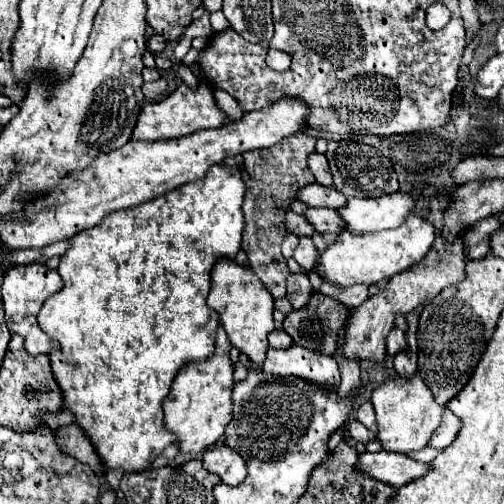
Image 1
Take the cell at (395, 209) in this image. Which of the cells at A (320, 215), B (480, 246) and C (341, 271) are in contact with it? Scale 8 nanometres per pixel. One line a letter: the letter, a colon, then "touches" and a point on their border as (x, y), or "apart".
A: touches (342, 218)
B: apart
C: touches (382, 229)

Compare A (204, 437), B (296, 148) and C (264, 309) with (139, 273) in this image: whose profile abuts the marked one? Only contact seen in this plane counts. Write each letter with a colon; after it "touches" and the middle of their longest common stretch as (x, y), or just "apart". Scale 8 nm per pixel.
A: touches (174, 378)
B: touches (242, 206)
C: touches (210, 287)

